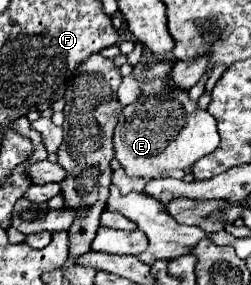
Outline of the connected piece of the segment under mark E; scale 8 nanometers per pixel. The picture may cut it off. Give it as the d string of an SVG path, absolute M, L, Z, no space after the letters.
M157 60L151 62L151 68L145 72L143 82L143 94L135 104L125 106L121 112L121 120L115 128L115 158L125 168L125 174L131 178L161 178L169 170L191 170L191 166L203 158L205 154L211 154L219 146L219 134L217 134L217 122L207 110L199 110L197 102L191 102L187 98L187 92L173 90L167 86L167 74L171 70L169 60Z

